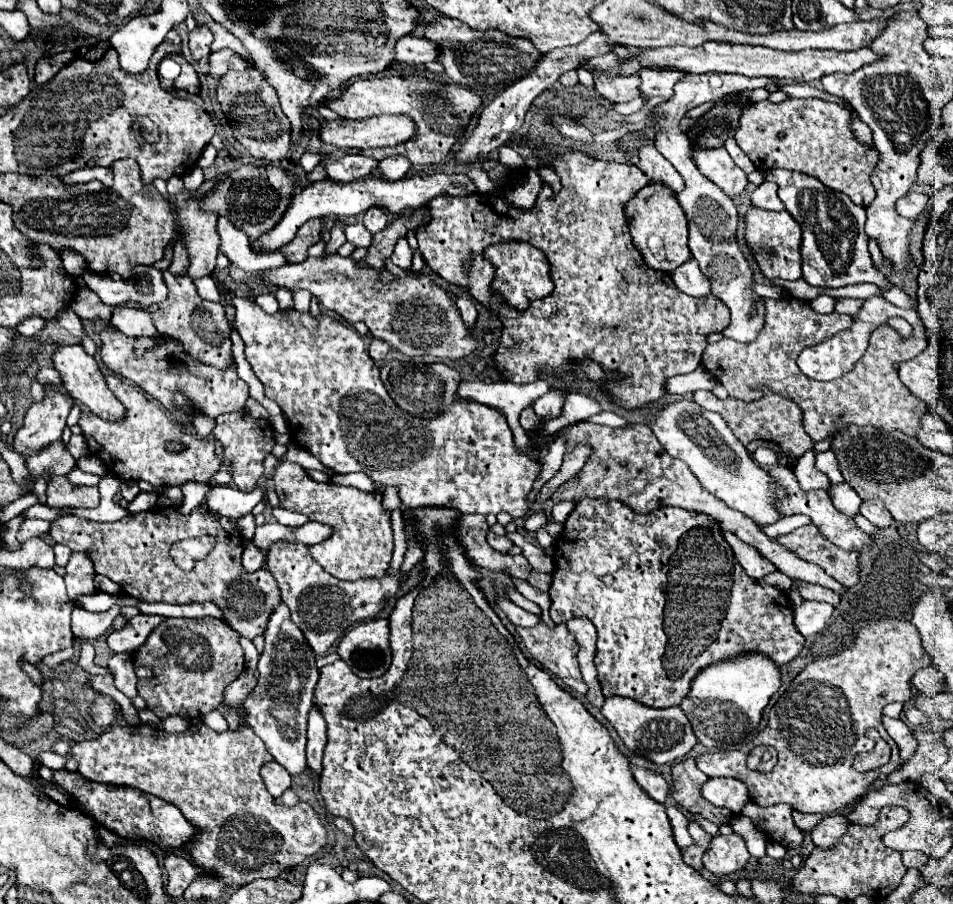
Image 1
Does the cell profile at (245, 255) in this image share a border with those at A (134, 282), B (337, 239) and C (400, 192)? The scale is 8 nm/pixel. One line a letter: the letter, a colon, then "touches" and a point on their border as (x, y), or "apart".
A: apart
B: apart
C: touches (261, 253)

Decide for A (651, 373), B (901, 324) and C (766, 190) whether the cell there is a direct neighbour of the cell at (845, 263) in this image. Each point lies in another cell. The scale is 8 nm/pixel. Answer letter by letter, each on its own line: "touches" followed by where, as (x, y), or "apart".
A: apart
B: apart
C: touches (777, 192)

